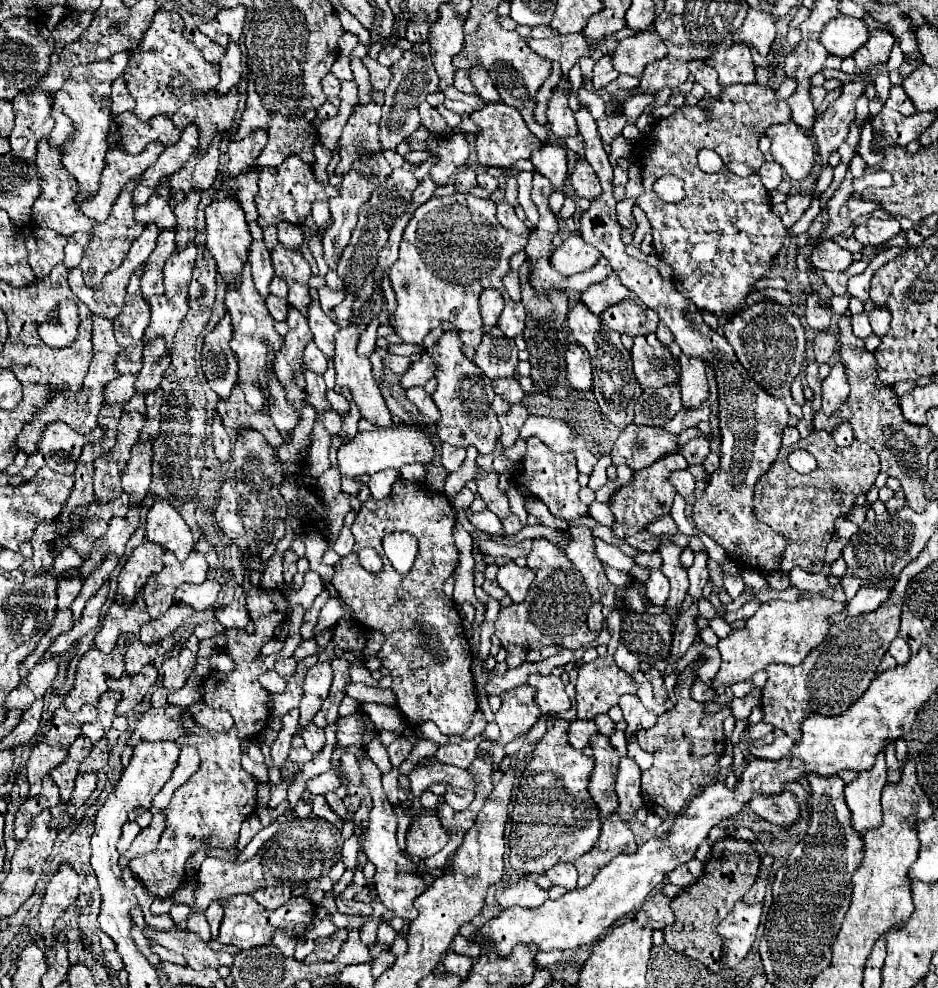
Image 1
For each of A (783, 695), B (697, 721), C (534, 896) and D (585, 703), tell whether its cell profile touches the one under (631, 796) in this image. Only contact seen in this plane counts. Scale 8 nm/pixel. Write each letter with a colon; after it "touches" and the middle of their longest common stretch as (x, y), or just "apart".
A: apart
B: touches (640, 789)
C: apart
D: apart

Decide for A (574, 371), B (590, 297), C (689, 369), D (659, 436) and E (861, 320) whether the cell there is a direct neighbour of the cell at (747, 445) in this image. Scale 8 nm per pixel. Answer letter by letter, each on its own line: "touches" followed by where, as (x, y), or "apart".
A: apart
B: touches (623, 283)
C: touches (695, 356)
D: apart
E: apart

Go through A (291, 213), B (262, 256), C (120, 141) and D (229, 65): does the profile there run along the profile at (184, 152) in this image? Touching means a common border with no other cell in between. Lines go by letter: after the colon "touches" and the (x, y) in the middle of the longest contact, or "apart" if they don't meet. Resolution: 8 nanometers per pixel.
A: apart
B: apart
C: touches (176, 142)
D: apart

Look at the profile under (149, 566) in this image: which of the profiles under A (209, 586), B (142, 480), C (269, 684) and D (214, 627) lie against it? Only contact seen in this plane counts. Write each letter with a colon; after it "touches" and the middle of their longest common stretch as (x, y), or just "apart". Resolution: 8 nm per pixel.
A: apart
B: apart
C: apart
D: apart

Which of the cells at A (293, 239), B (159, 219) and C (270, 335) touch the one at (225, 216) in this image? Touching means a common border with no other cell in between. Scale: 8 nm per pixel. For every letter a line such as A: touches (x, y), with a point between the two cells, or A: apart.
A: apart
B: apart
C: touches (240, 275)

